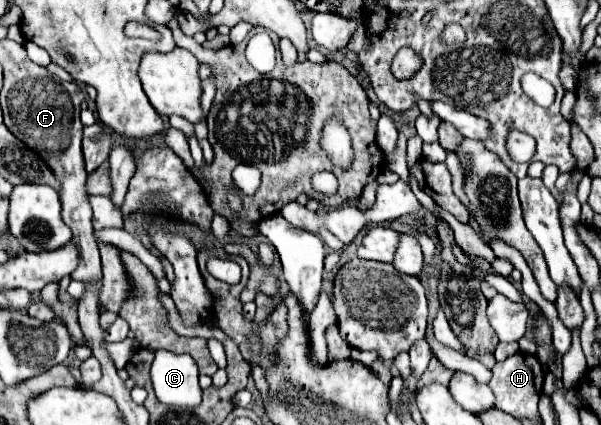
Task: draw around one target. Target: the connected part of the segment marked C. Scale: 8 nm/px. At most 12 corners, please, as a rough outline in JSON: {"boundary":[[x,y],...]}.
{"boundary":[[158,350],[150,374],[156,398],[200,404],[192,356]]}

